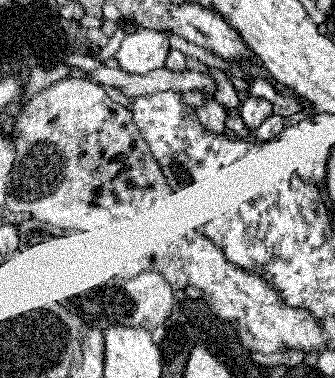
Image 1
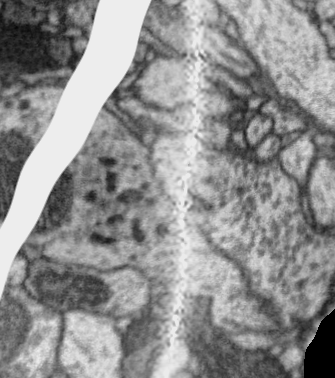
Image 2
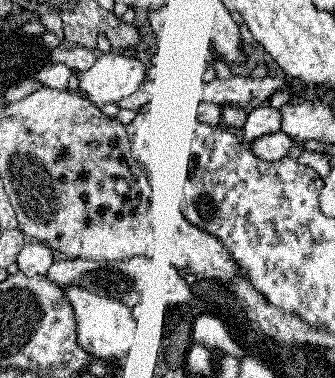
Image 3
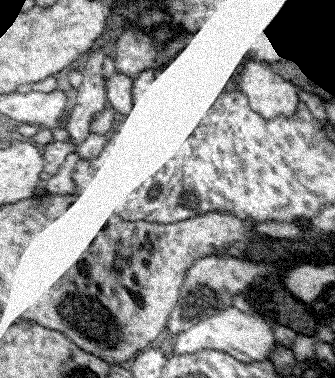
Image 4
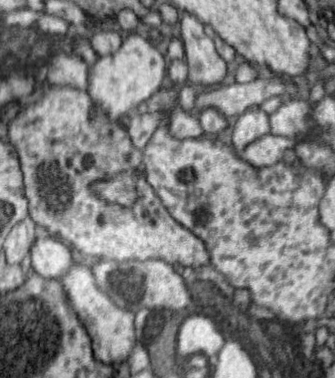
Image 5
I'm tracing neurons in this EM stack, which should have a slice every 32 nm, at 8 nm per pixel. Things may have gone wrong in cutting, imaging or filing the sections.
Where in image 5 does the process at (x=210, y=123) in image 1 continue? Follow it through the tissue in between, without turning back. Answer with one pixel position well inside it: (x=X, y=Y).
(x=182, y=126)

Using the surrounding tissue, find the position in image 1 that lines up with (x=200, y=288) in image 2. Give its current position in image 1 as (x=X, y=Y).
(x=228, y=309)

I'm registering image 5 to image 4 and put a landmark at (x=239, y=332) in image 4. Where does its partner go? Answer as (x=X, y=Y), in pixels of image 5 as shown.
(x=115, y=336)

